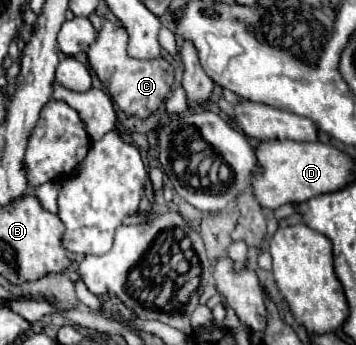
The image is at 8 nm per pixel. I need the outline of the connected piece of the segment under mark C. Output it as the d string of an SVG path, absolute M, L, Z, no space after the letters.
M103 20L103 26L97 34L97 40L87 50L87 60L107 92L111 94L115 106L125 114L139 118L151 116L167 98L173 86L173 66L165 58L153 60L135 60L127 54L127 32L123 26L117 26L109 20Z

